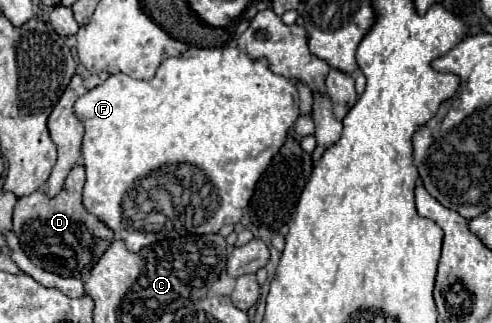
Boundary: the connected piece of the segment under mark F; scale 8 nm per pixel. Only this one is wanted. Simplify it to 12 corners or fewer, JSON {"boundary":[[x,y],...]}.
{"boundary":[[237,46],[75,102],[131,252],[237,224],[299,118]]}

